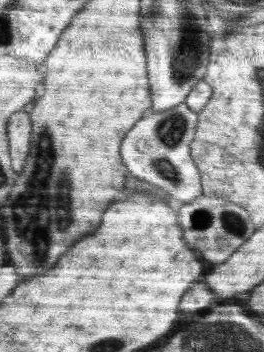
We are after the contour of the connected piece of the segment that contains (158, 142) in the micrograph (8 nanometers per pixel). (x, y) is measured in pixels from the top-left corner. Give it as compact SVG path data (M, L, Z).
M185 101L161 112L148 111L142 119L142 123L138 123L138 127L134 127L134 131L130 131L130 139L126 139L124 147L122 147L123 158L131 170L130 176L164 189L166 193L170 193L182 204L194 201L196 197L203 195L202 176L200 176L200 170L196 167L190 153L190 143L194 139L197 123L198 114L190 110Z

